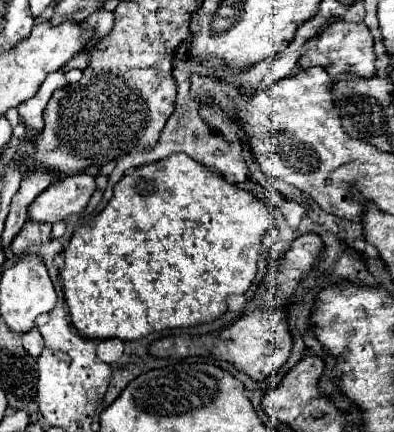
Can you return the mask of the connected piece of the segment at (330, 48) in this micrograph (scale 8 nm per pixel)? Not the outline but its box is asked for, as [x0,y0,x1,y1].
[301,20,375,76]

